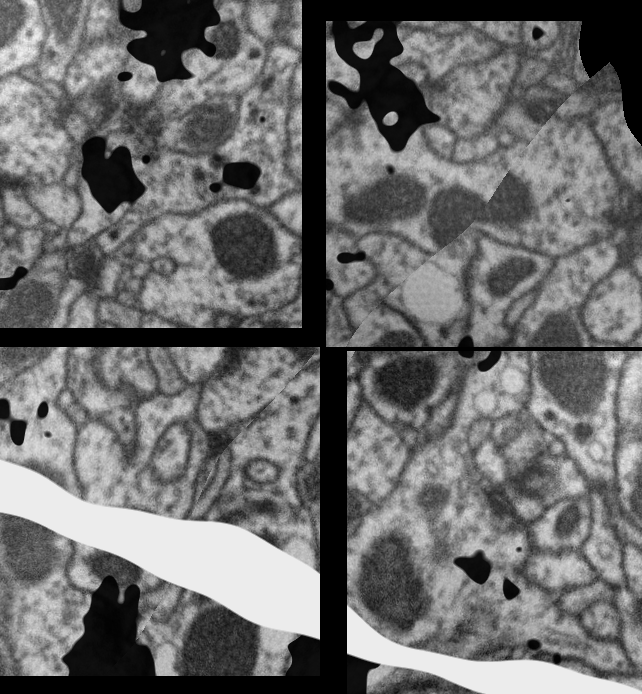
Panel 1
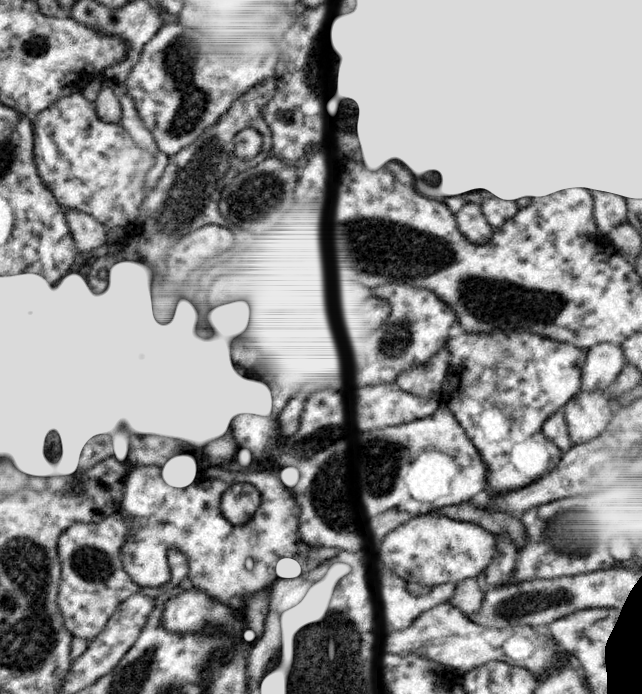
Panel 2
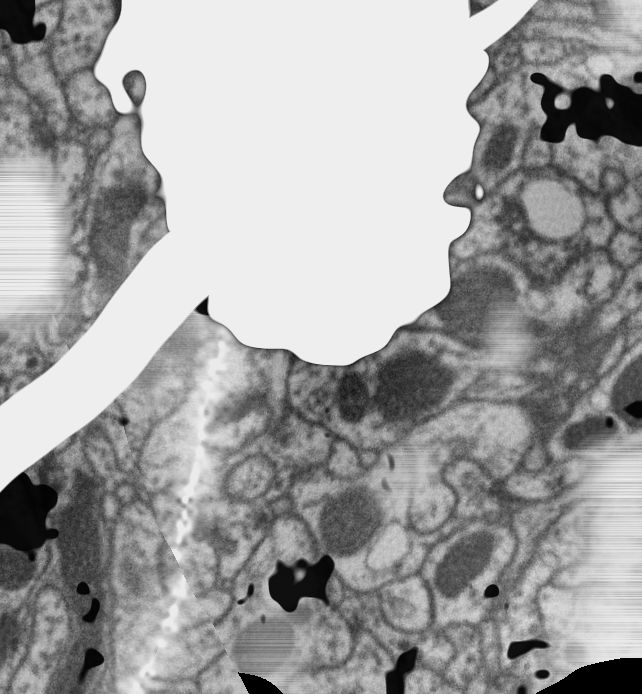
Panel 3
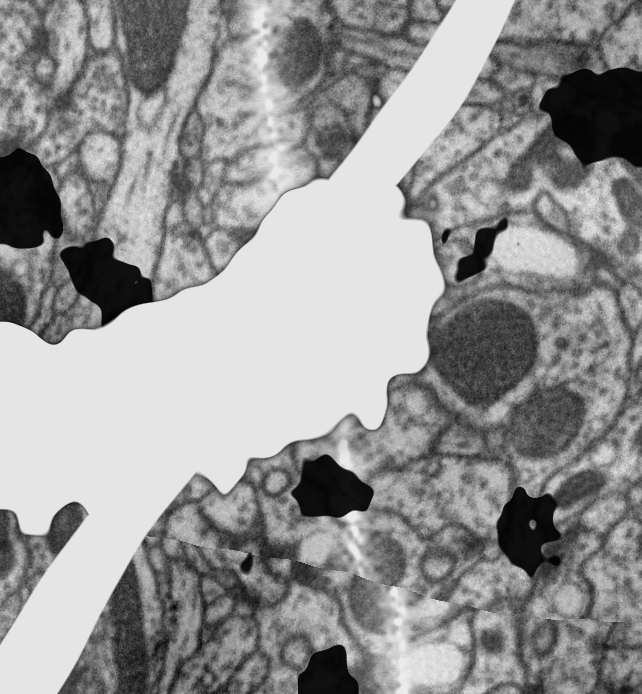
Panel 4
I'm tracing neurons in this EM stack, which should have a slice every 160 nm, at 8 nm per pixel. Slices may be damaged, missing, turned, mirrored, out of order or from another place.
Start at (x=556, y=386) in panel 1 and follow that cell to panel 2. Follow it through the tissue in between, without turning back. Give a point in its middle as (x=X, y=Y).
(x=502, y=385)

